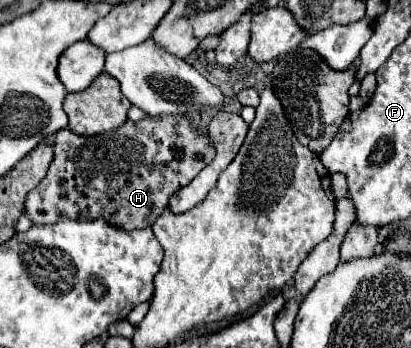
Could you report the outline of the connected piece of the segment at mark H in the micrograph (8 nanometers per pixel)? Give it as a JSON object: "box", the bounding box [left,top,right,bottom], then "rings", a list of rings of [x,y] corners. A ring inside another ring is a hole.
{"box":[24,114,216,230],"rings":[[[170,114],[164,118],[146,116],[142,122],[126,120],[120,128],[102,132],[96,136],[78,136],[68,128],[56,132],[54,138],[54,160],[44,180],[28,194],[24,212],[30,216],[34,226],[56,224],[60,216],[74,220],[98,220],[104,218],[108,224],[120,230],[148,228],[164,212],[172,194],[192,182],[192,178],[208,166],[216,156],[212,138],[206,132],[198,132],[196,126],[184,114]]]}

